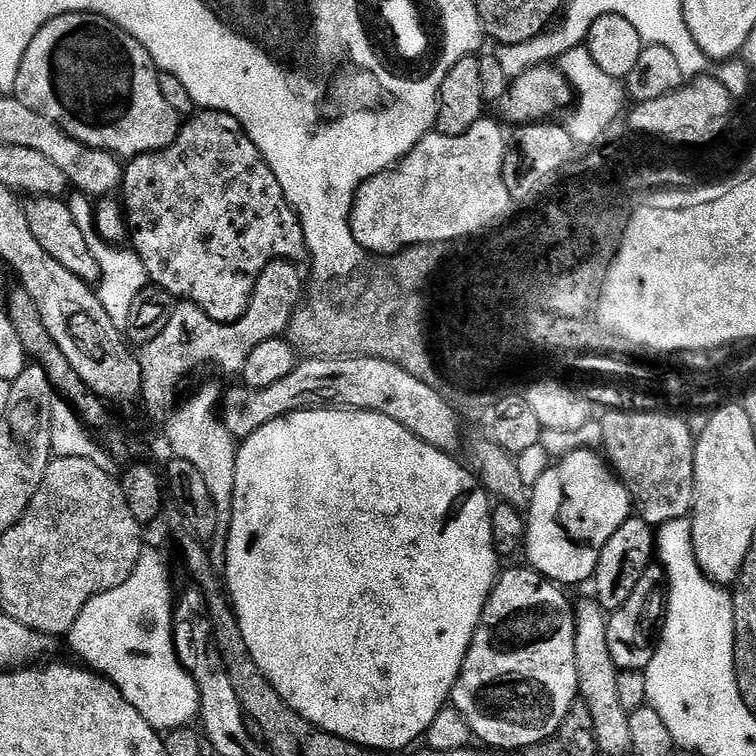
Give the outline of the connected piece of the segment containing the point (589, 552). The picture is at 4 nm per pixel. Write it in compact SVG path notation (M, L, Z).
M579 448L559 457L530 488L523 547L528 552L527 563L561 586L591 581L596 575L602 546L610 542L610 534L633 512L626 486L599 451Z

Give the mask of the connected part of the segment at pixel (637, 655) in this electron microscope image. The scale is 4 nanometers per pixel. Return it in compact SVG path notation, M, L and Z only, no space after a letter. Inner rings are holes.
M650 566L642 574L642 578L638 578L638 586L634 586L630 602L626 602L626 606L611 613L608 618L606 642L610 642L610 658L614 658L614 666L621 672L643 672L650 666L660 642L667 607L668 585L664 569Z

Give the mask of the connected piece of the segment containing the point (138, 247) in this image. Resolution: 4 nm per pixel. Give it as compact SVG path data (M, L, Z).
M200 110L187 117L181 123L180 133L166 146L157 152L147 152L141 156L131 157L124 164L124 178L122 181L122 207L124 219L128 225L127 239L133 252L142 258L142 266L146 266L146 274L149 281L155 287L166 290L177 301L188 301L199 306L210 319L218 323L233 323L244 317L244 312L254 299L256 290L256 279L258 279L264 268L271 260L299 261L299 256L305 255L304 231L300 225L300 215L292 208L292 204L286 198L278 178L274 178L274 170L262 158L258 146L250 142L246 130L230 114L225 112L214 112L211 110Z

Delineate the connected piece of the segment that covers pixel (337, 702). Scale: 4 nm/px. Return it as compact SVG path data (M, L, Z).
M311 408L309 412L295 412L289 416L283 416L266 426L262 426L262 430L250 434L250 438L243 440L236 450L234 502L232 503L226 562L222 569L222 576L226 581L226 592L230 597L230 603L236 611L236 617L240 623L242 638L246 642L246 650L250 650L250 658L254 658L258 670L262 670L262 674L268 679L270 686L274 686L276 693L293 710L302 714L302 718L309 720L313 728L320 728L324 732L341 736L342 739L349 740L352 744L359 744L365 750L381 748L384 752L400 752L403 748L410 747L419 736L421 739L427 734L430 730L430 722L434 722L434 718L438 718L440 711L449 703L452 687L456 685L456 679L462 670L462 662L466 658L468 647L474 638L474 630L482 618L482 610L486 606L488 595L492 592L492 587L496 585L498 557L496 547L492 544L492 521L490 519L490 503L488 504L490 496L485 492L483 484L476 479L475 475L465 465L464 469L456 459L455 455L422 442L422 438L410 434L410 430L406 430L406 426L394 422L394 418L386 418L386 414L353 412L346 408Z

